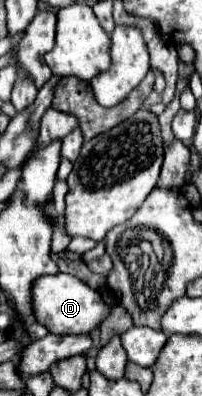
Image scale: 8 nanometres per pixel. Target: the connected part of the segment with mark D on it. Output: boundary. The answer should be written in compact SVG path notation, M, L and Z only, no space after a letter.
M44 275L36 279L32 289L34 299L34 317L40 325L44 325L50 333L56 335L80 335L80 333L92 333L100 323L108 317L110 307L104 303L102 295L82 283L74 275Z

